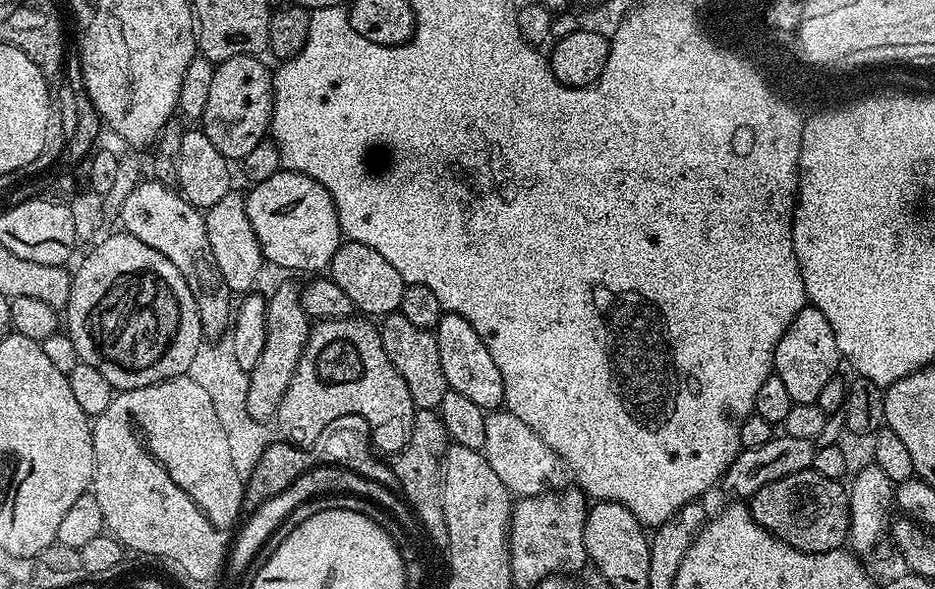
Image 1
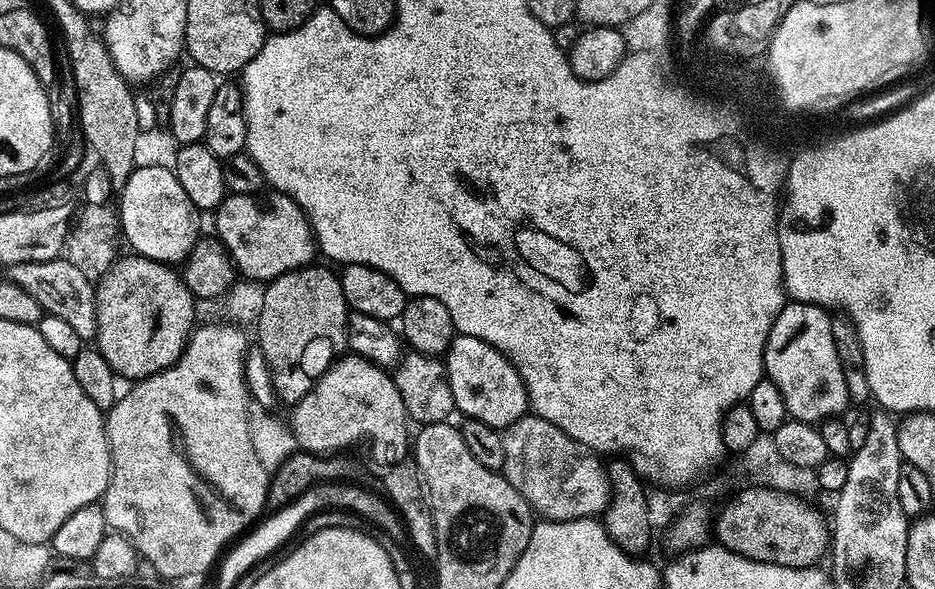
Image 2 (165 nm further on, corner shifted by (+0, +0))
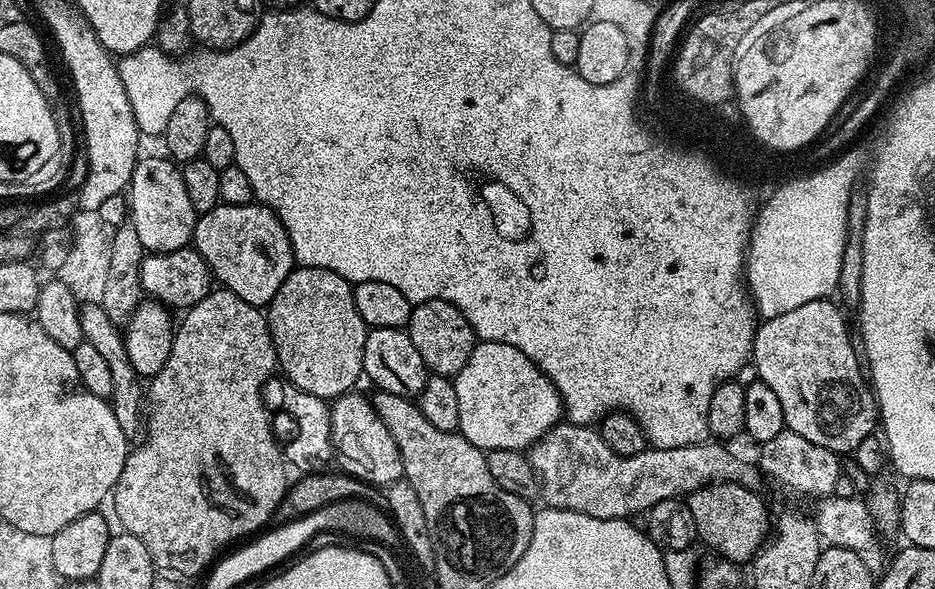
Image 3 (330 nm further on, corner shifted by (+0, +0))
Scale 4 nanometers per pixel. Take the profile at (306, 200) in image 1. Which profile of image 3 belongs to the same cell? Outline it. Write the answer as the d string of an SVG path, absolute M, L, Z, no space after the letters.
M259 202L246 206L219 203L214 210L199 213L192 244L223 287L259 309L267 306L274 294L278 294L278 286L286 282L294 267L290 238L282 222Z

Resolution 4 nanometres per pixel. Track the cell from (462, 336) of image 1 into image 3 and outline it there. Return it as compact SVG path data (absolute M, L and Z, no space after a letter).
M482 340L470 354L466 366L454 378L458 394L459 433L485 453L494 450L514 450L524 452L539 442L555 424L561 423L564 401L561 400L554 382L537 364L530 362L522 350L506 342Z

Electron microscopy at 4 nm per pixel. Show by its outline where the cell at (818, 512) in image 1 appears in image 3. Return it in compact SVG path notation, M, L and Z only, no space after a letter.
M717 482L700 488L687 497L694 518L696 536L713 548L717 557L733 562L748 562L770 535L770 520L759 491L744 488L738 482Z

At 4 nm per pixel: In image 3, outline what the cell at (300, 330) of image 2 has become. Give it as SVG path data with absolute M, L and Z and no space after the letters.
M296 266L286 278L286 282L278 286L278 294L274 294L274 298L266 306L268 329L276 347L279 371L284 371L288 375L287 383L298 386L298 390L306 390L306 394L314 394L329 402L345 392L353 391L357 387L356 383L364 376L364 355L369 327L362 314L358 314L358 306L354 306L352 290L353 285L334 270Z

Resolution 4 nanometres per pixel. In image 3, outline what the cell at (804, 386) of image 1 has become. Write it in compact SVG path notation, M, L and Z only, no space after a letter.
M828 298L823 300L811 300L802 306L797 306L794 310L789 310L786 314L778 314L778 318L770 318L769 320L763 321L756 329L756 337L752 343L752 355L750 360L753 365L756 363L755 375L759 380L766 382L766 386L770 386L770 390L774 390L774 395L776 395L778 403L782 406L782 414L784 415L787 431L793 432L794 434L802 434L802 438L806 438L809 442L814 442L814 446L826 446L826 450L837 454L852 454L864 438L873 435L873 433L877 431L878 405L875 391L870 387L865 373L859 368L861 357L858 355L857 345L856 348L852 345L852 336L848 333L847 322L844 321L843 314L845 315L845 313L841 311L835 303L832 305L832 302L833 301Z

